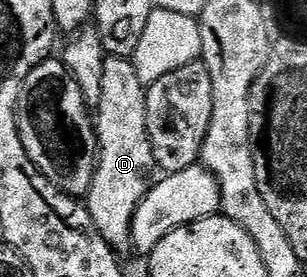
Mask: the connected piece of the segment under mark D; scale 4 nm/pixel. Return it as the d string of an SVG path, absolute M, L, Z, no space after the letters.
M114 55L105 58L102 65L102 97L94 111L94 126L96 129L96 142L98 144L98 158L94 181L90 185L86 196L86 206L98 233L108 242L113 251L123 253L131 252L132 222L138 205L146 197L152 187L154 174L157 170L156 158L152 152L152 142L148 136L148 93L146 85L138 81L138 69L134 69L131 58Z

